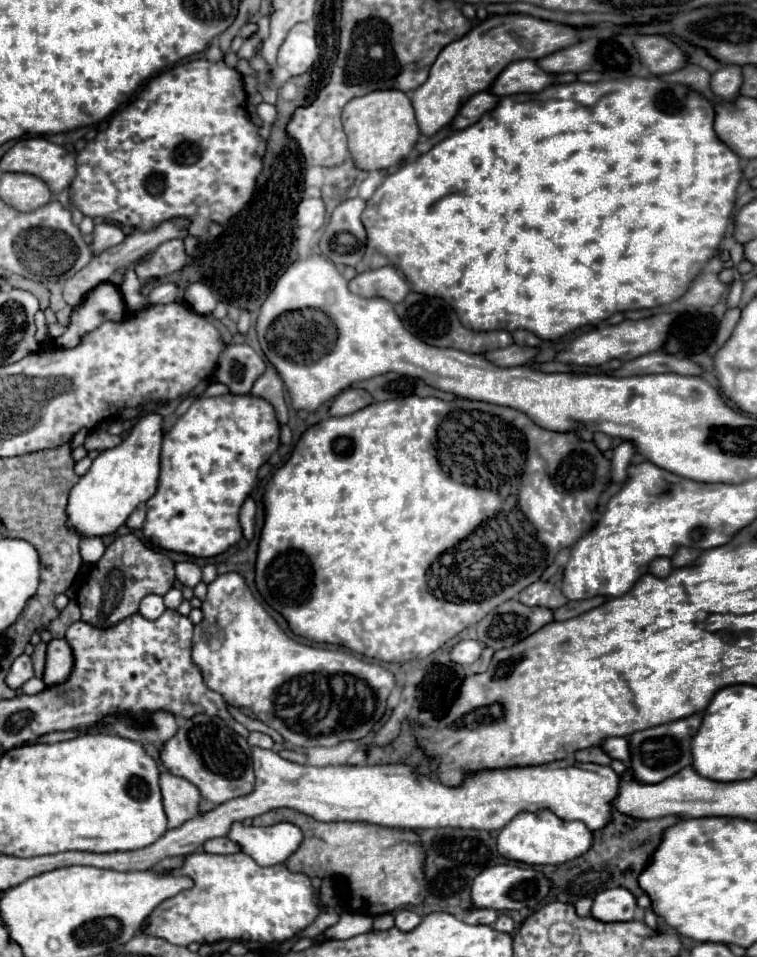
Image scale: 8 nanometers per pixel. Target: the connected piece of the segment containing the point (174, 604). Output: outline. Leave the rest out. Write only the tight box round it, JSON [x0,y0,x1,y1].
[164,589,182,609]

